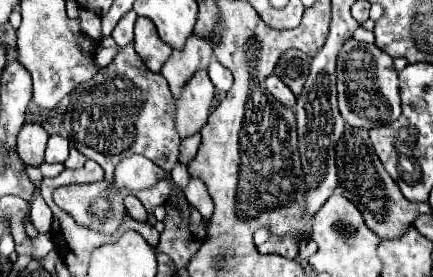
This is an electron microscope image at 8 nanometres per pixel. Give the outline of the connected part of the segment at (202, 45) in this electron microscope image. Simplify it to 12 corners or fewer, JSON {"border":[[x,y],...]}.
{"border":[[190,36],[160,74],[178,98],[184,84],[212,60],[210,40]]}

